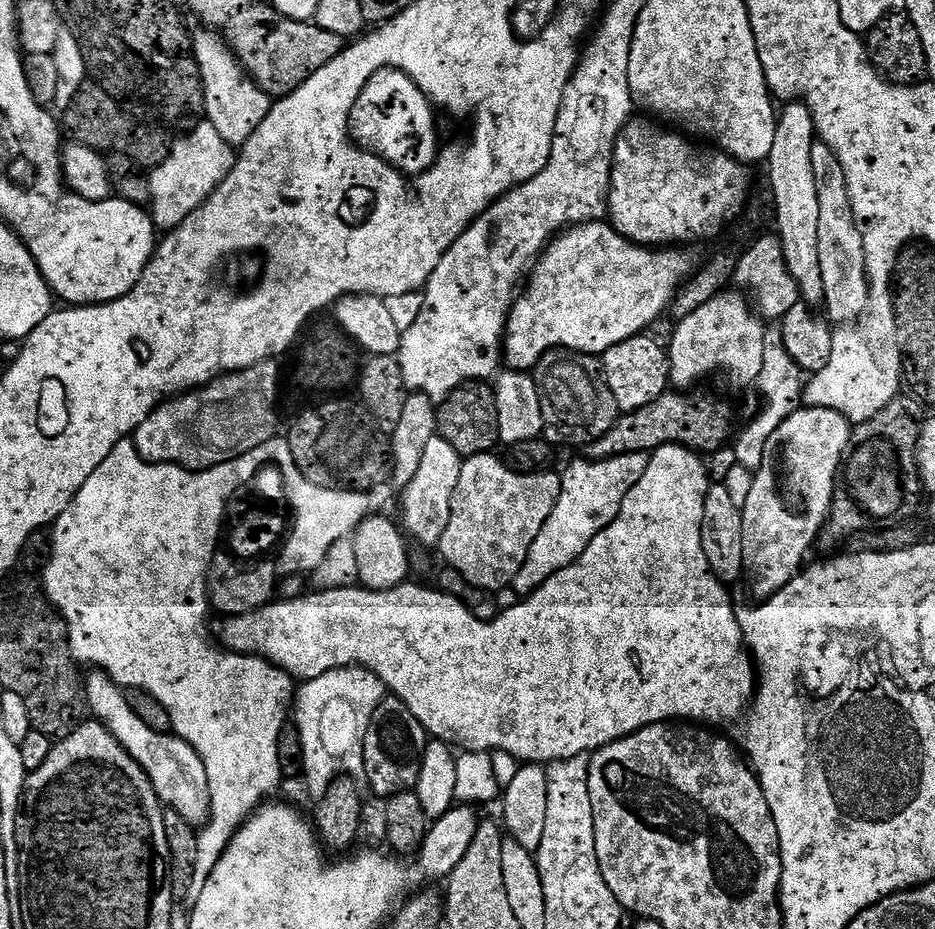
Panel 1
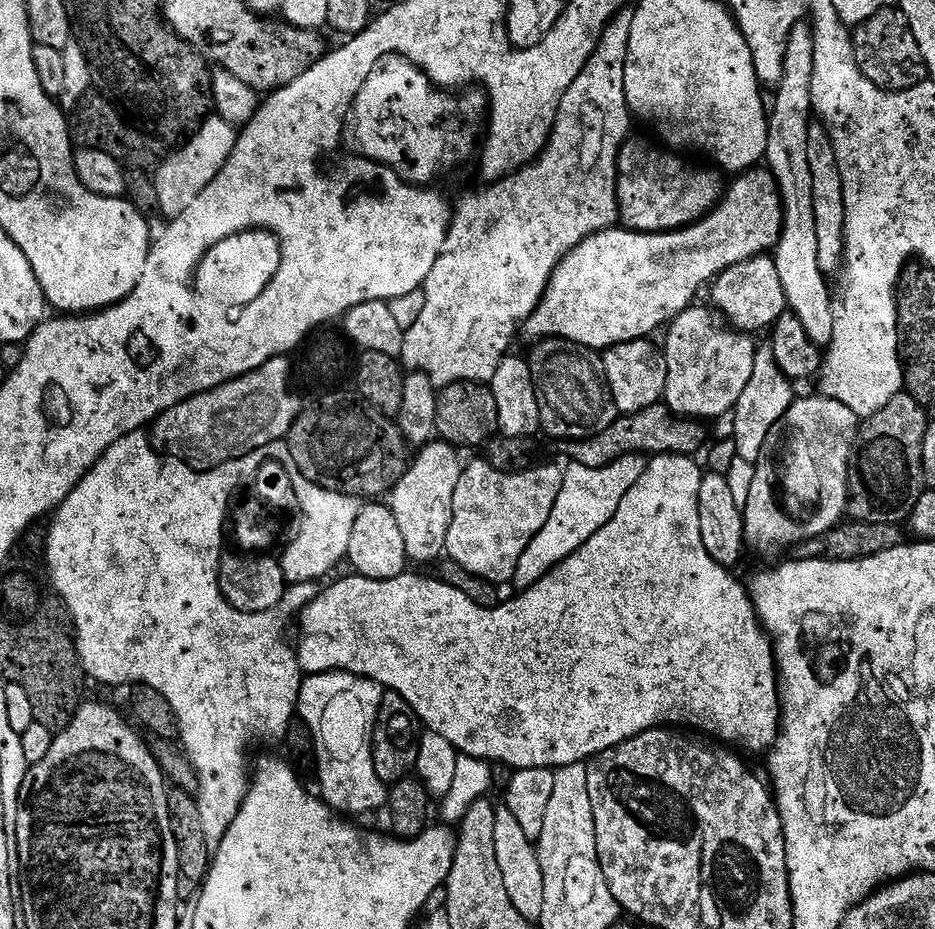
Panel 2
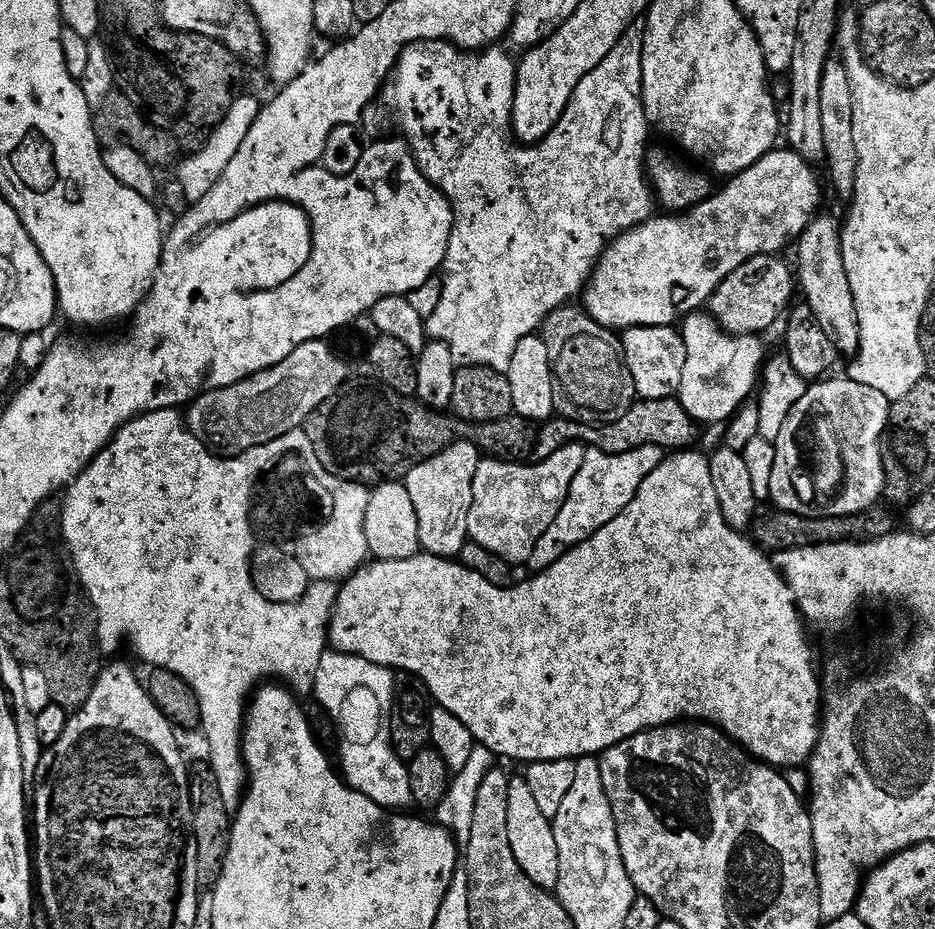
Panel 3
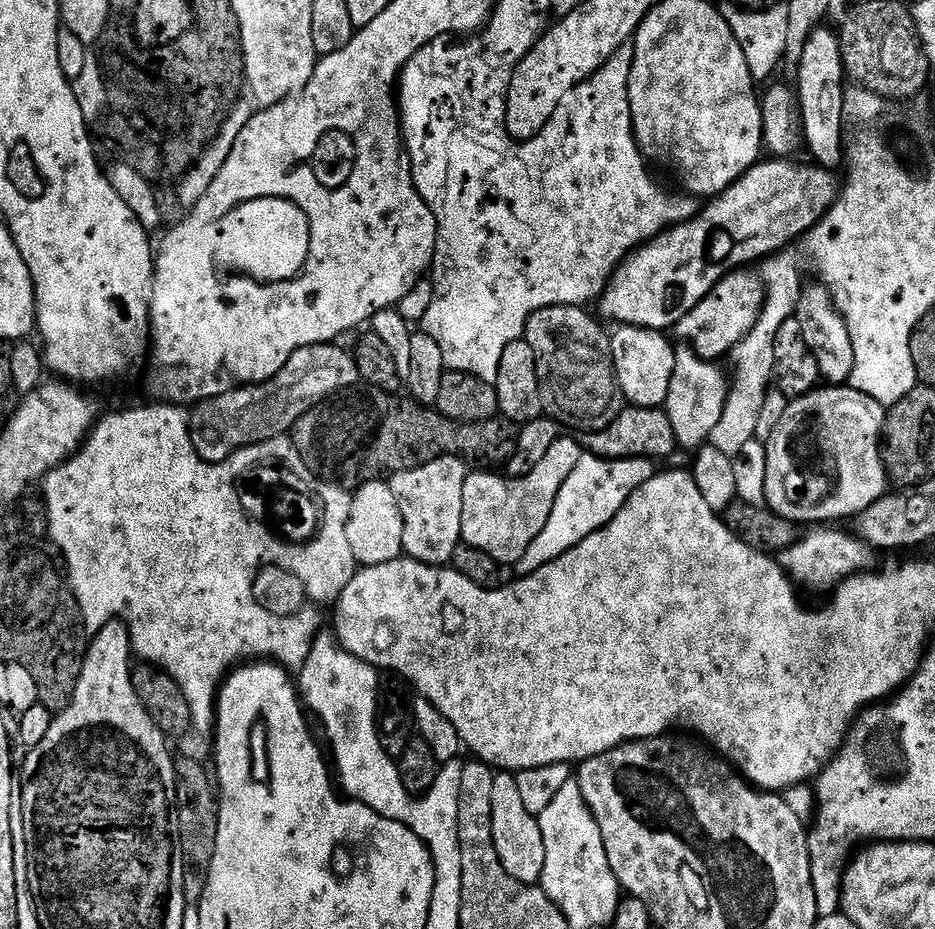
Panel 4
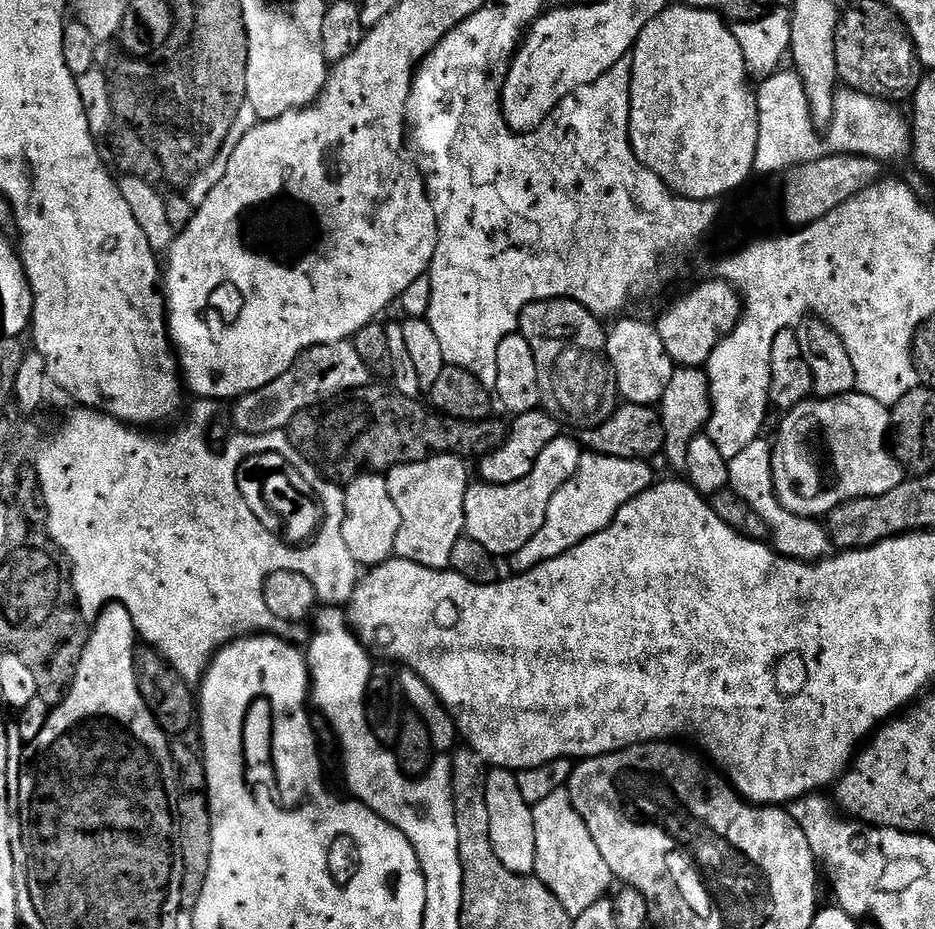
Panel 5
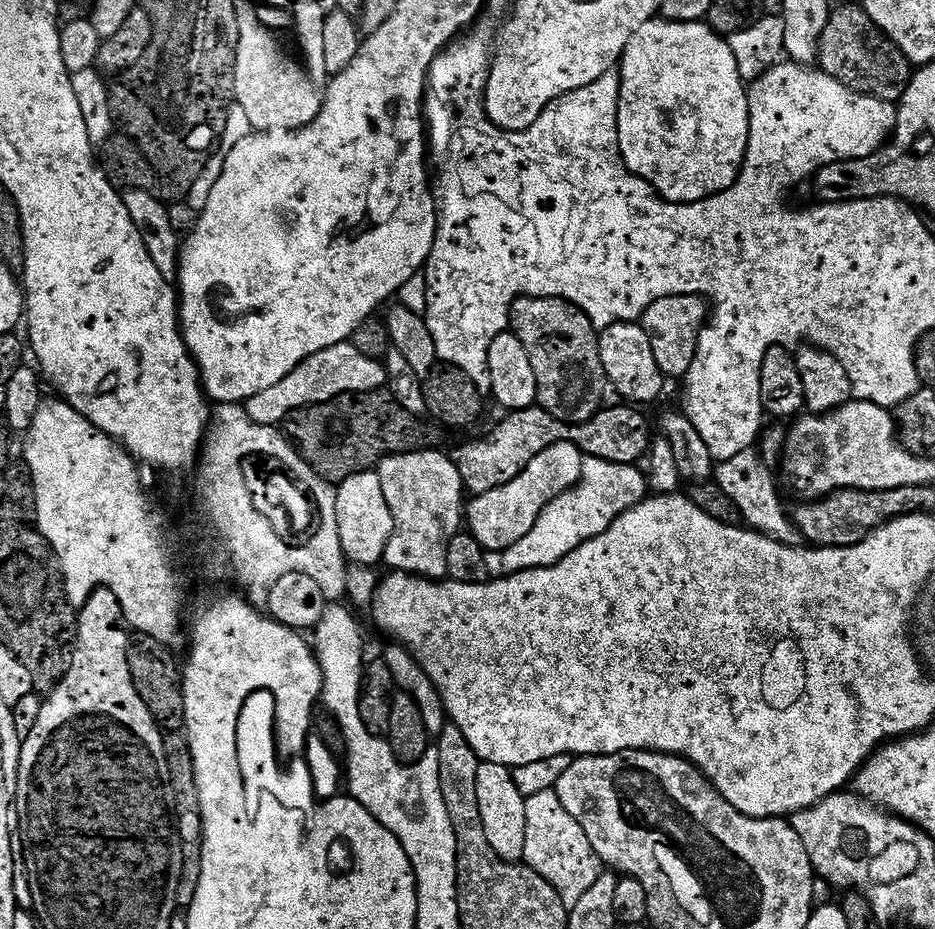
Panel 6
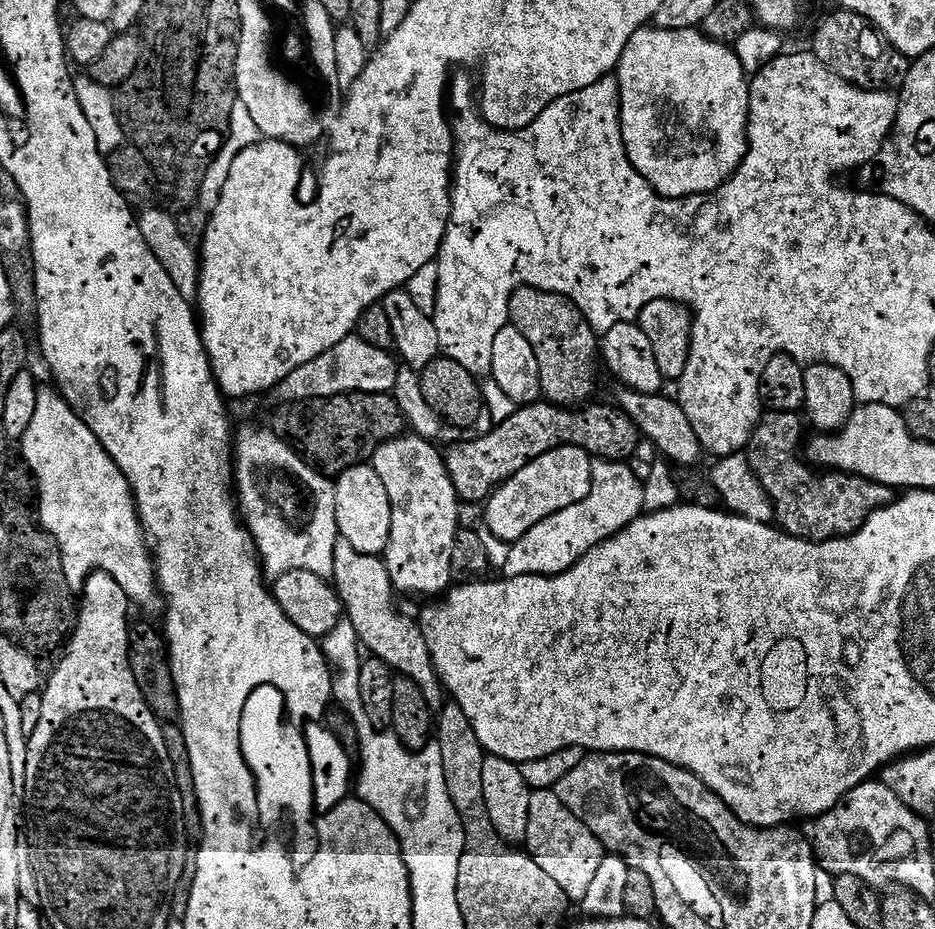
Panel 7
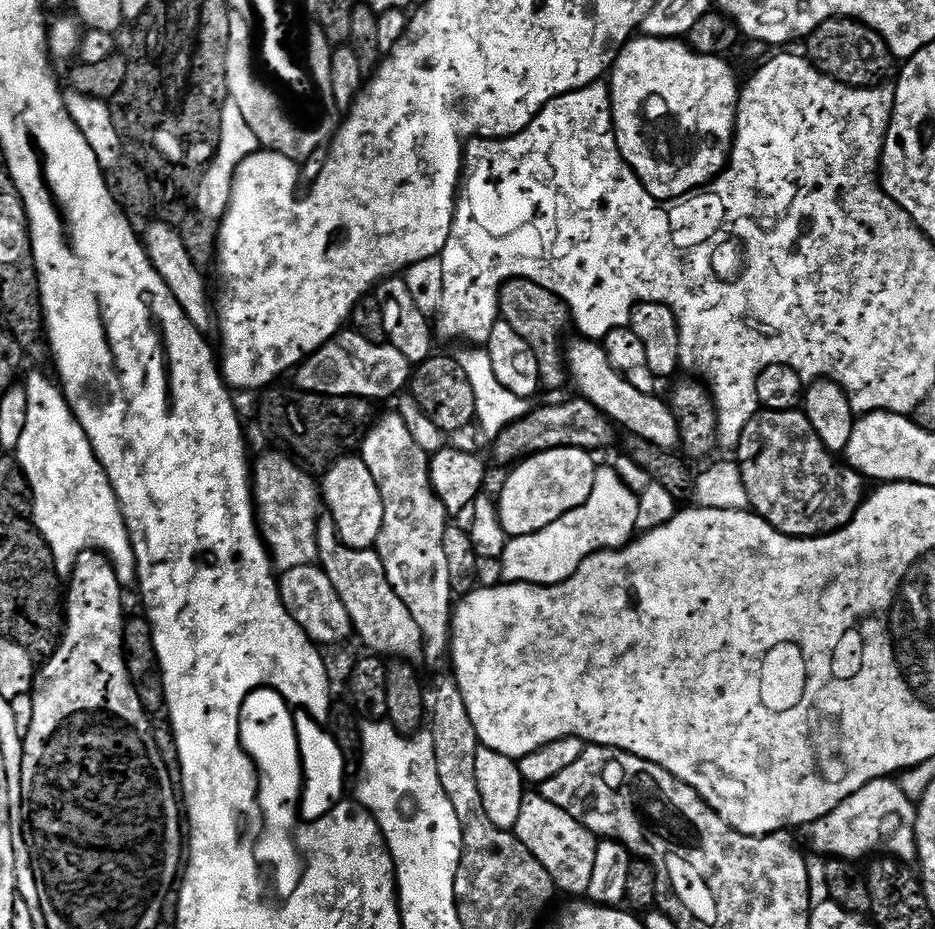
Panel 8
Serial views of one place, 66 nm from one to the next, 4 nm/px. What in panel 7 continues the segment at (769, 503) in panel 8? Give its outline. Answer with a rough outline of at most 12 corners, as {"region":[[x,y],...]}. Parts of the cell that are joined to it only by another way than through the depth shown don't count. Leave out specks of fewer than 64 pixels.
{"region":[[765,411],[746,449],[775,523],[851,536],[893,489],[802,459],[794,412]]}

